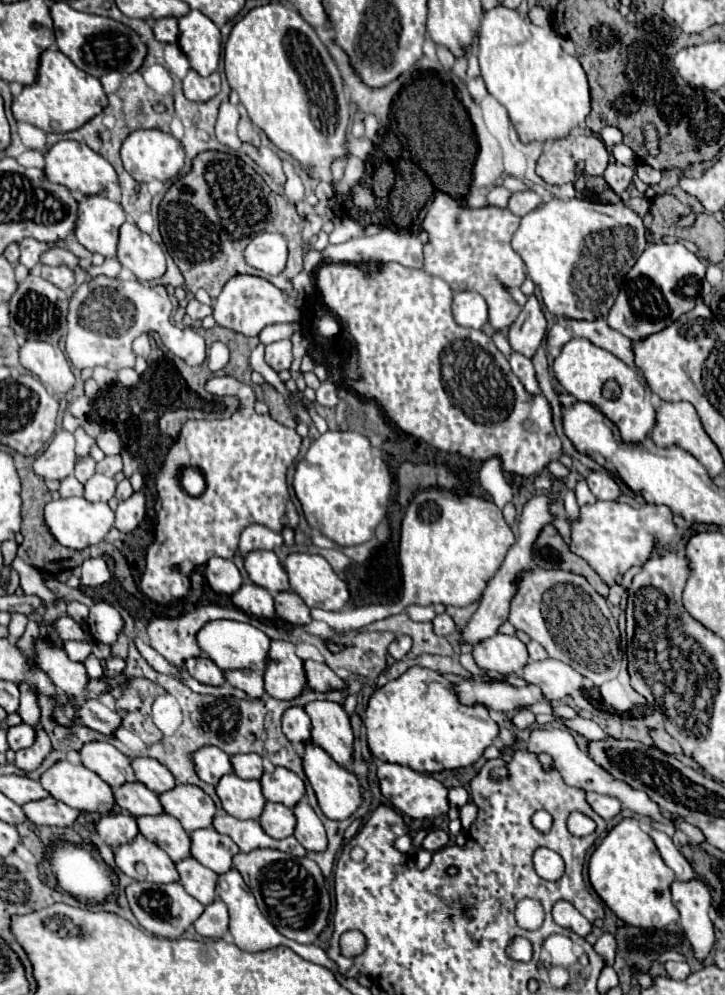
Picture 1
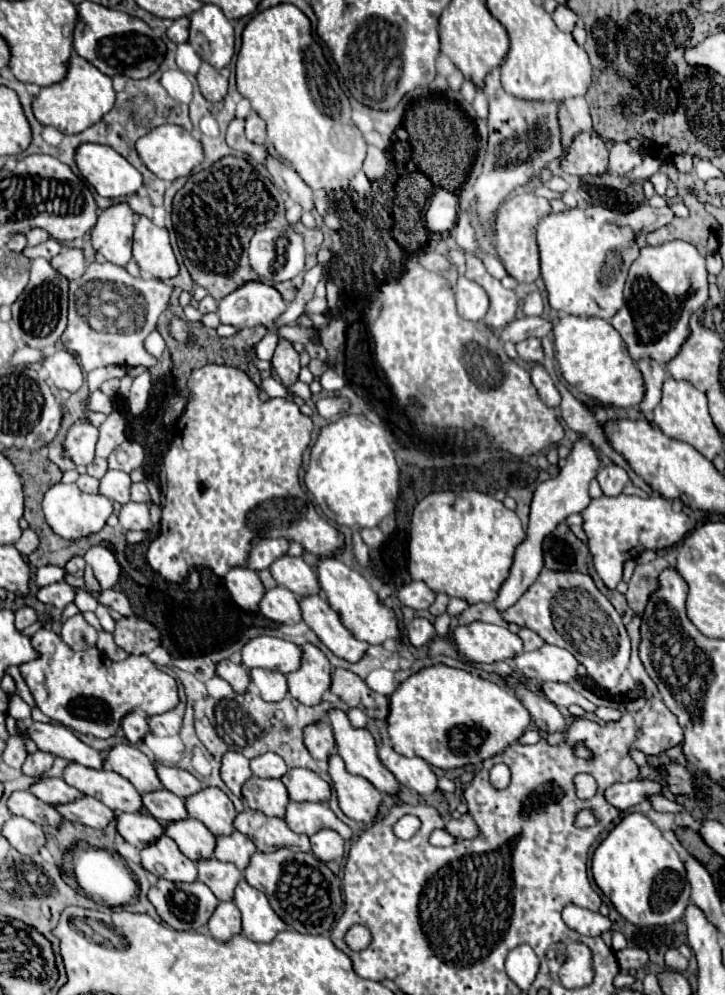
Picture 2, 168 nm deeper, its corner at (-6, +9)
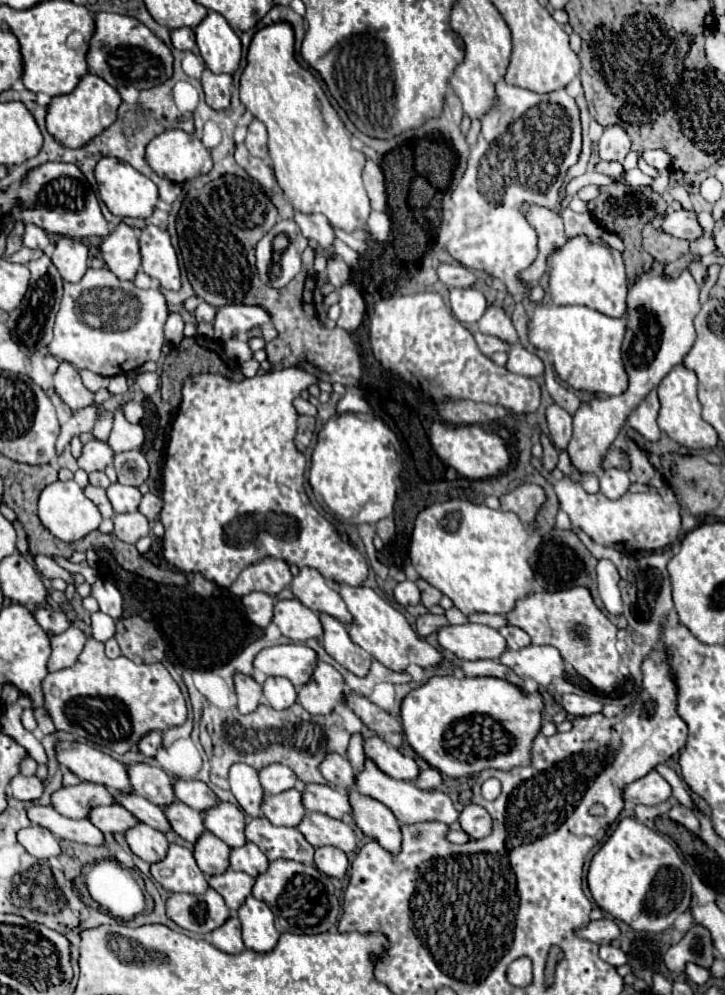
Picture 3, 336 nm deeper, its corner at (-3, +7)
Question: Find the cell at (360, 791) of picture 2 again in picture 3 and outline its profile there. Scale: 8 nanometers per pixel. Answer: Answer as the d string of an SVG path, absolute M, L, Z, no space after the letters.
M349 789L349 803L357 827L371 839L377 839L387 851L397 853L401 845L401 831L395 815L381 801Z

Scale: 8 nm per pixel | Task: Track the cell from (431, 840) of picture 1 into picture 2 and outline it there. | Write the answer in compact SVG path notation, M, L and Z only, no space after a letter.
M470 813L460 815L458 819L450 819L450 823L446 825L446 829L456 837L456 839L474 839L478 837L480 829L476 825L476 821L472 819Z

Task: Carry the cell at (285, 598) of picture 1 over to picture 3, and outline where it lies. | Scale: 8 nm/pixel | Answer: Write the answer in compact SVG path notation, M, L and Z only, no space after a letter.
M317 613L321 627L323 627L323 649L345 669L349 669L351 673L363 677L371 665L371 657L369 653L365 653L359 645L355 645L349 635L347 629L341 621L337 621L335 617L329 617L327 613Z

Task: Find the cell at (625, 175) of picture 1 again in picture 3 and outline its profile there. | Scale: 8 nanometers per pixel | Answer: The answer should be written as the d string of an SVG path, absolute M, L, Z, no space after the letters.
M605 127L601 141L599 141L599 157L603 161L625 161L625 155L631 151L631 141L629 135L619 127Z

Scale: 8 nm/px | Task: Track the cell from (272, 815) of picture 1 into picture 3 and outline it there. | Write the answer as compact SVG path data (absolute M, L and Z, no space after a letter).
M305 813L297 829L313 847L333 845L345 853L351 853L357 849L357 837L351 831L351 827L341 819L333 819L325 813Z

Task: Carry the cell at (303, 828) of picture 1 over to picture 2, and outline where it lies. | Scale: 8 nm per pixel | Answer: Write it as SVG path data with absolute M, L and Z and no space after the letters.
M318 831L310 837L312 841L312 853L328 863L328 861L340 861L344 857L344 839L336 835L336 831Z

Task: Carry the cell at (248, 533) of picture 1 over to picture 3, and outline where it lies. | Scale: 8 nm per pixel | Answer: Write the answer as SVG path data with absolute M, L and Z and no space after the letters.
M265 557L259 563L253 563L245 567L237 581L231 585L231 591L235 595L245 595L251 591L263 591L275 597L281 589L289 587L293 575L289 571L289 565L277 557Z

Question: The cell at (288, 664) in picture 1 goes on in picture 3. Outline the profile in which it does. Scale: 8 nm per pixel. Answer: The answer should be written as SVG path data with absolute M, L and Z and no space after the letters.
M317 661L311 681L307 681L297 693L297 703L313 715L329 715L335 705L343 701L343 693L345 681L339 671L329 663Z

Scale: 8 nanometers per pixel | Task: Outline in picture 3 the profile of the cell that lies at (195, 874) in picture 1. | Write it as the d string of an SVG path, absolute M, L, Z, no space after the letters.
M227 869L225 873L207 877L207 883L225 899L225 905L229 905L231 911L237 911L245 901L245 897L251 895L253 877L241 871Z

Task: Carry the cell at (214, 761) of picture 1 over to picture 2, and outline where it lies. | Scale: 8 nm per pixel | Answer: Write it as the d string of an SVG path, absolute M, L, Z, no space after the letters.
M228 751L228 755L224 755L224 759L222 759L220 775L222 775L224 783L228 785L228 789L238 799L242 799L242 785L252 777L250 761L236 751Z

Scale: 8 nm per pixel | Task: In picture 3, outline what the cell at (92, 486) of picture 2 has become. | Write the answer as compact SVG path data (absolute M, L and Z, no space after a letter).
M87 485L83 489L83 493L85 493L85 497L89 497L99 507L99 511L101 511L103 517L113 517L115 515L115 511L113 511L113 507L111 507L111 503L109 503L109 499L105 495L105 489L95 487L95 485Z

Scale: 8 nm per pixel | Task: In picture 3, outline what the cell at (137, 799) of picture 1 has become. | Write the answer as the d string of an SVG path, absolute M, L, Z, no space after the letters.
M173 801L173 803L165 805L163 813L165 813L167 821L171 823L173 831L189 843L195 843L197 837L205 831L201 813L195 809L189 809L189 805L185 805L181 801Z

